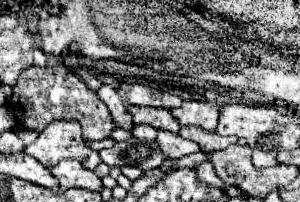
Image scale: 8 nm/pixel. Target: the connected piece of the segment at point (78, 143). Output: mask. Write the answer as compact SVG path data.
M51 122L23 152L47 168L55 168L61 160L79 160L89 166L89 170L101 164L99 152L85 144L77 122Z

